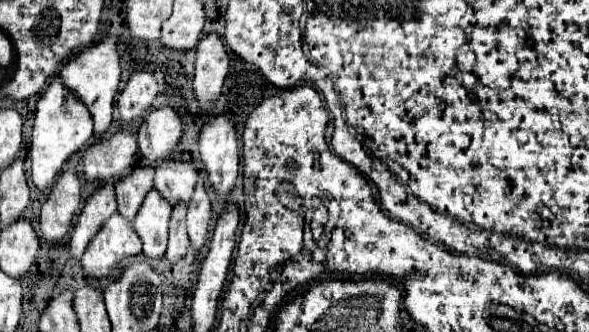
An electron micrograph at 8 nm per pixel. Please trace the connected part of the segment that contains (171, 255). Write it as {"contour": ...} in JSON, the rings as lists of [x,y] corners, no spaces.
{"contour":[[[178,201],[172,209],[172,219],[170,219],[170,237],[168,237],[168,249],[166,249],[166,259],[170,263],[178,263],[190,247],[190,239],[186,233],[186,203]]]}

